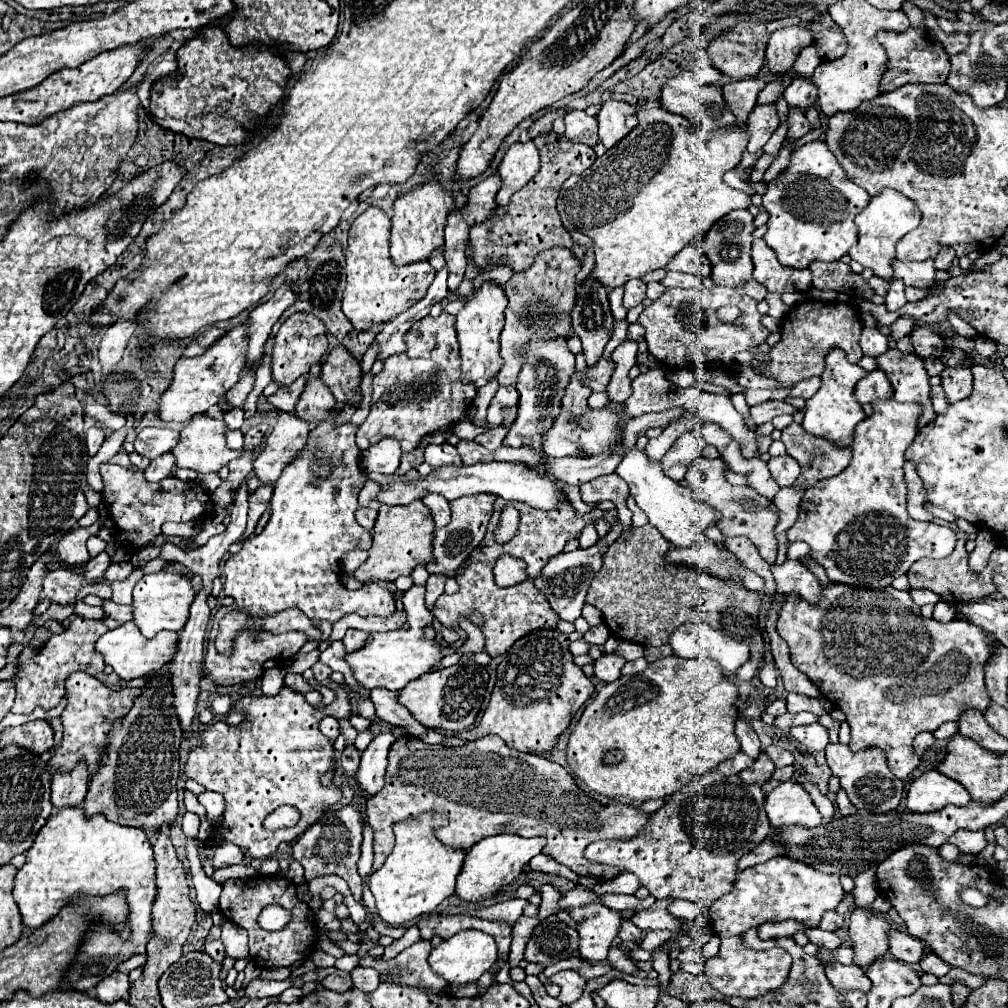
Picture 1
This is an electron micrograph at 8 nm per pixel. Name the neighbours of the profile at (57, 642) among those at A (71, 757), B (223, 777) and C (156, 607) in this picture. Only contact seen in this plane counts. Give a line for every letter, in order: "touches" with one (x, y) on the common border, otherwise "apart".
A: touches (70, 675)
B: apart
C: apart

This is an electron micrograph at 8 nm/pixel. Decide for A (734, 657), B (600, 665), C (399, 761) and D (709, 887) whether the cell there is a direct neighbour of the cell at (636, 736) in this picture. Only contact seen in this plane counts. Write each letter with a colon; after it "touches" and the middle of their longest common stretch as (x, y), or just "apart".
A: touches (704, 658)
B: touches (614, 681)
C: touches (628, 801)
D: touches (691, 782)

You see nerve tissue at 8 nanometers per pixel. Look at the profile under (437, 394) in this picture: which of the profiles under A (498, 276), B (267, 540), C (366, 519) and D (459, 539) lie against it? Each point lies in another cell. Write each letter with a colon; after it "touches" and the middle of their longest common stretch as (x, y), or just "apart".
A: apart
B: touches (355, 440)
C: apart
D: apart

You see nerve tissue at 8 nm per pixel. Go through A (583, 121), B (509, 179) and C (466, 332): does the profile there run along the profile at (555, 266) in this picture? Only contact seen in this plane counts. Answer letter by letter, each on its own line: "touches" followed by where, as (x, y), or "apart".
A: apart
B: apart
C: touches (501, 332)

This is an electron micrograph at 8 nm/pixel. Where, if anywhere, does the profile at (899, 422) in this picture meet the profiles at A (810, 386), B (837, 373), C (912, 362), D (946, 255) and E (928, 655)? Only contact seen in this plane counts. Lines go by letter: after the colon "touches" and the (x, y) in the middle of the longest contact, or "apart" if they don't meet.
A: apart
B: touches (854, 429)
C: touches (911, 402)
D: apart
E: touches (859, 586)

